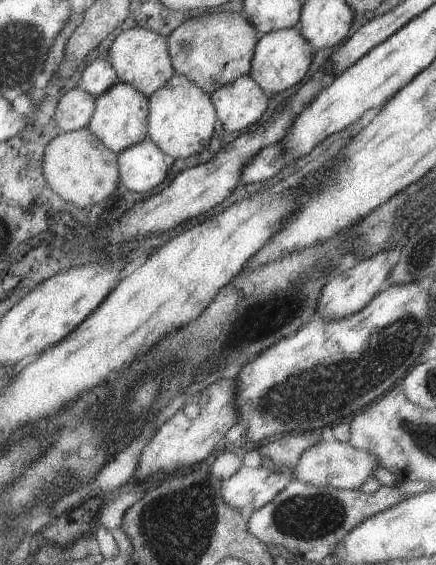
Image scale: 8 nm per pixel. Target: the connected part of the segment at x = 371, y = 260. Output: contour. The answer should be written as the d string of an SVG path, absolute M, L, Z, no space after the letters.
M387 250L358 260L355 267L339 274L324 286L320 302L320 317L323 320L339 320L357 314L381 292L386 285L389 272L391 266L387 264Z

